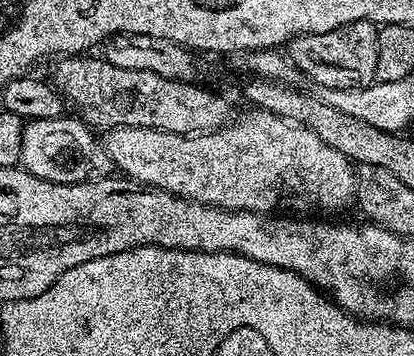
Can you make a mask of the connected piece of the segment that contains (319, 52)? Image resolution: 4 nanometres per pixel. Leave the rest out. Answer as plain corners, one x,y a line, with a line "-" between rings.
351,21
334,31
302,33
286,45
286,56
308,81
322,87
362,87
376,81
378,29
371,21

